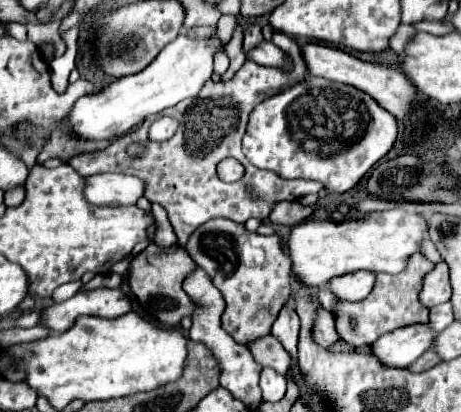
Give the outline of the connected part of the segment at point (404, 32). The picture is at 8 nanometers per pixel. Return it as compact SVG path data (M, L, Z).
M400 24L400 28L398 28L398 32L392 36L392 50L396 52L396 54L402 54L404 52L404 48L408 46L408 42L414 38L414 34L416 34L416 30L414 30L414 26L408 26L408 24Z

